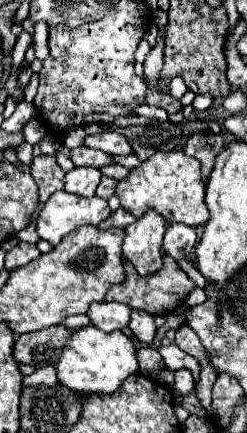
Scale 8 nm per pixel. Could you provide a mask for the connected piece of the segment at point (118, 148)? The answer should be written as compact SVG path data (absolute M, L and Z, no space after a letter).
M104 131L100 135L88 135L84 145L112 153L112 155L130 155L132 153L128 139L124 135L120 135L118 131Z

